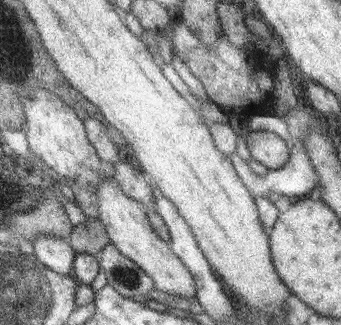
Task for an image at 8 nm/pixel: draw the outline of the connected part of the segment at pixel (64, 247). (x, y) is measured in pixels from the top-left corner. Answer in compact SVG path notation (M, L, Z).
M40 234L32 246L34 246L34 254L38 256L38 260L42 260L48 268L60 274L72 276L78 250L74 250L74 246L66 238Z

